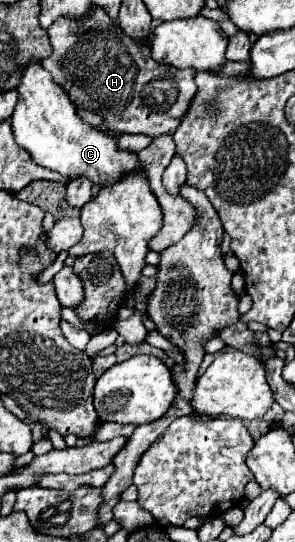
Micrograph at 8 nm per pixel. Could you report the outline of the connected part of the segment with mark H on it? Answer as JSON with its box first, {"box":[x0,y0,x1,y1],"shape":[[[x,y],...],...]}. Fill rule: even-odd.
{"box":[42,17,196,137],"shape":[[[60,17],[52,27],[48,29],[52,53],[42,59],[42,67],[50,71],[52,79],[66,91],[70,101],[86,109],[100,119],[106,121],[108,131],[112,133],[146,133],[150,137],[176,131],[184,111],[188,109],[188,99],[192,99],[192,93],[196,93],[194,75],[192,69],[176,69],[168,63],[158,63],[152,59],[150,51],[150,39],[132,39],[122,31],[120,25],[112,25],[112,29],[92,29],[92,23],[86,21],[82,27],[76,25],[74,17]]]}

